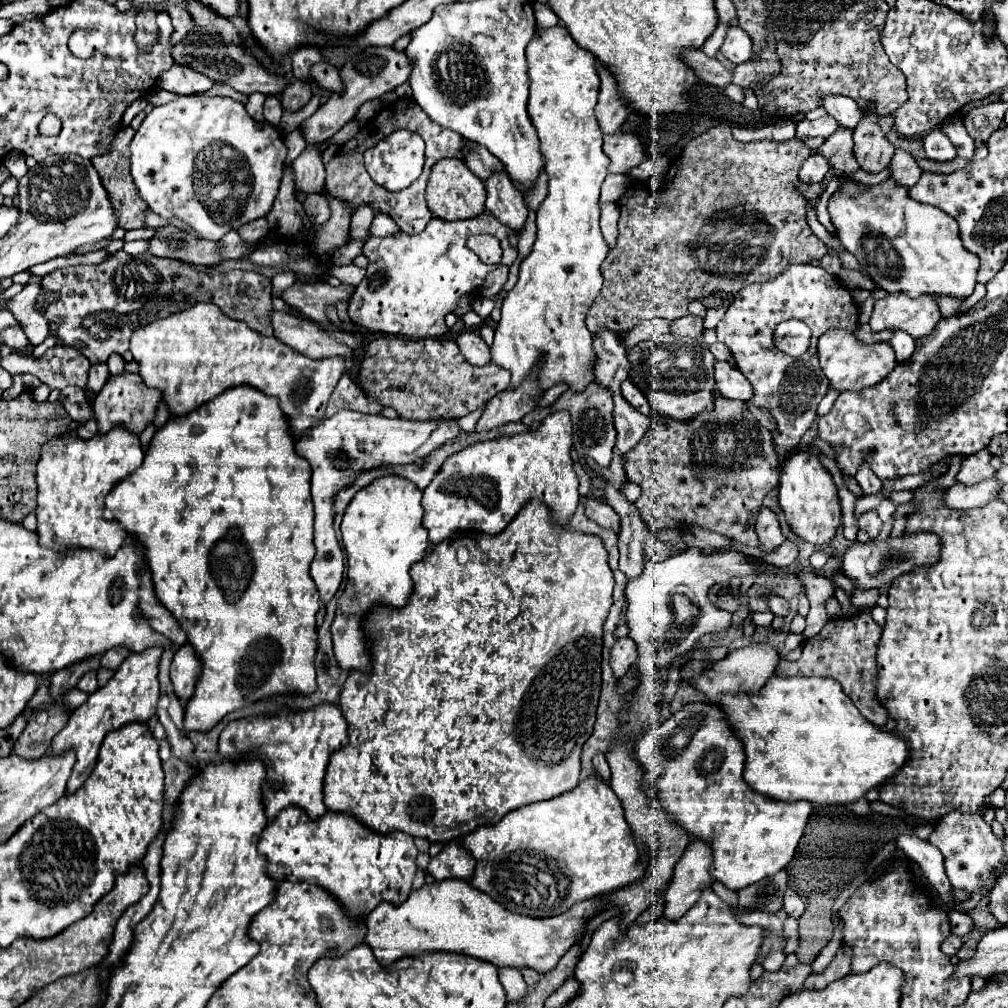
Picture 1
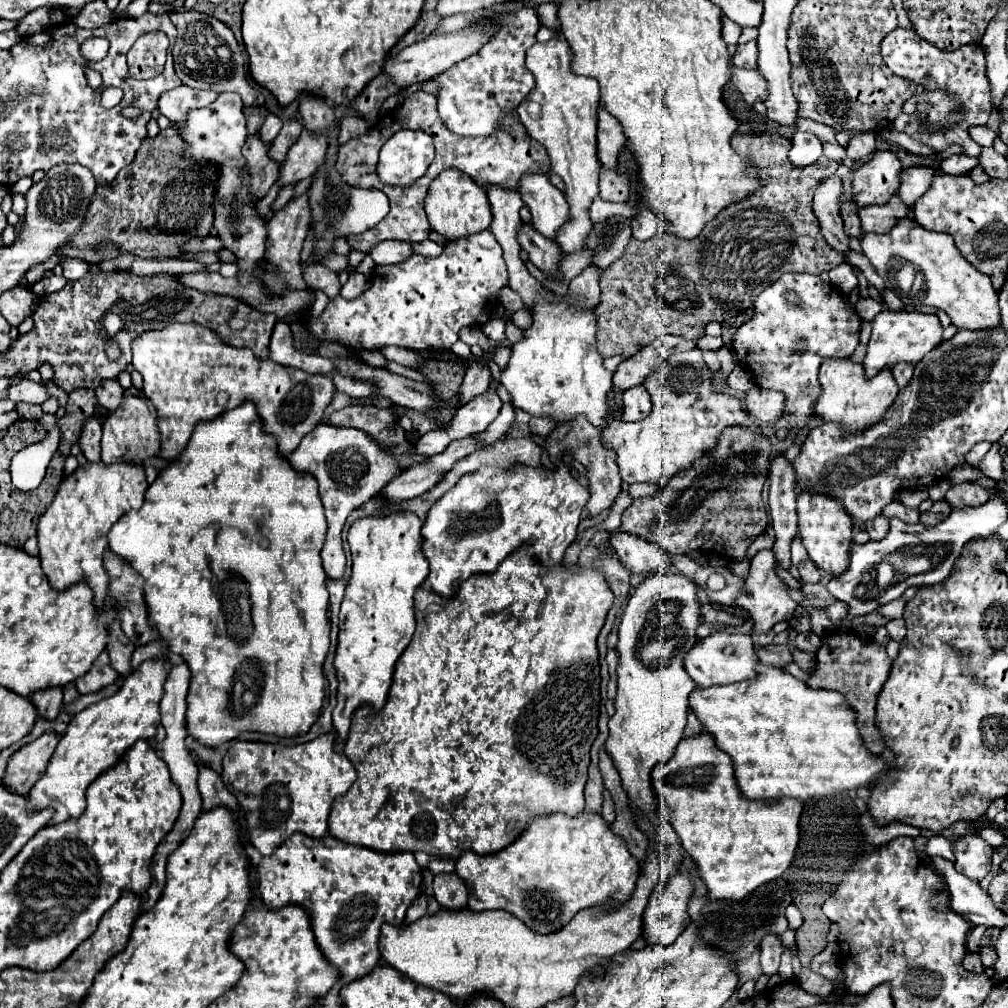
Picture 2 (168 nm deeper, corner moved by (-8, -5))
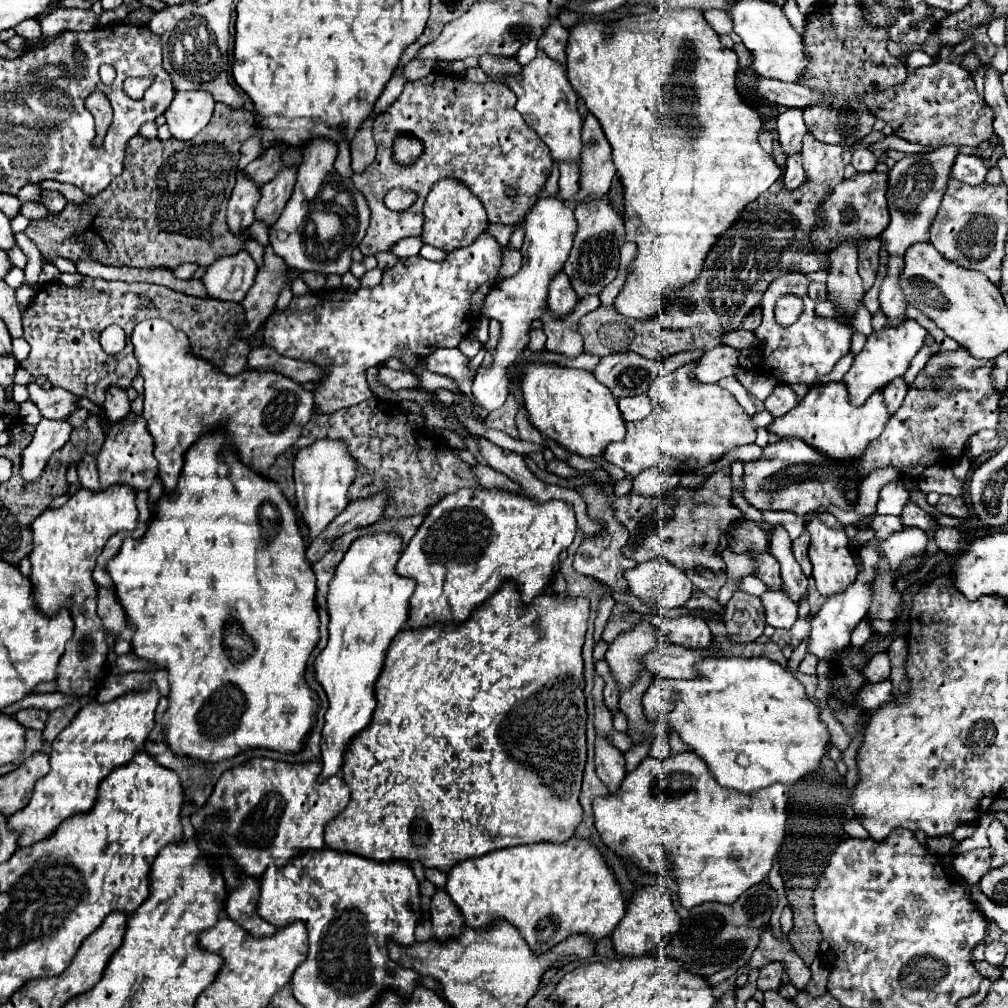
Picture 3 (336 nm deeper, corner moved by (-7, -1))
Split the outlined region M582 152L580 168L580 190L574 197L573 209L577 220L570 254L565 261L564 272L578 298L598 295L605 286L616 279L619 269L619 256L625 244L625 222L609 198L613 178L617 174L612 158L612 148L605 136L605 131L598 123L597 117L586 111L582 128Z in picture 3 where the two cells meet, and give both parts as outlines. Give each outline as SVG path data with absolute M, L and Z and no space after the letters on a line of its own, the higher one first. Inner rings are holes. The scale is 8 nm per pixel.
M586 111L582 128L582 152L580 168L580 190L574 197L573 206L592 197L609 193L613 178L617 174L612 158L612 148L597 117Z
M608 193L602 197L589 196L573 206L577 220L577 231L574 236L570 254L565 261L564 272L578 298L587 295L598 295L605 286L616 279L619 269L619 256L625 244L625 222L614 208Z

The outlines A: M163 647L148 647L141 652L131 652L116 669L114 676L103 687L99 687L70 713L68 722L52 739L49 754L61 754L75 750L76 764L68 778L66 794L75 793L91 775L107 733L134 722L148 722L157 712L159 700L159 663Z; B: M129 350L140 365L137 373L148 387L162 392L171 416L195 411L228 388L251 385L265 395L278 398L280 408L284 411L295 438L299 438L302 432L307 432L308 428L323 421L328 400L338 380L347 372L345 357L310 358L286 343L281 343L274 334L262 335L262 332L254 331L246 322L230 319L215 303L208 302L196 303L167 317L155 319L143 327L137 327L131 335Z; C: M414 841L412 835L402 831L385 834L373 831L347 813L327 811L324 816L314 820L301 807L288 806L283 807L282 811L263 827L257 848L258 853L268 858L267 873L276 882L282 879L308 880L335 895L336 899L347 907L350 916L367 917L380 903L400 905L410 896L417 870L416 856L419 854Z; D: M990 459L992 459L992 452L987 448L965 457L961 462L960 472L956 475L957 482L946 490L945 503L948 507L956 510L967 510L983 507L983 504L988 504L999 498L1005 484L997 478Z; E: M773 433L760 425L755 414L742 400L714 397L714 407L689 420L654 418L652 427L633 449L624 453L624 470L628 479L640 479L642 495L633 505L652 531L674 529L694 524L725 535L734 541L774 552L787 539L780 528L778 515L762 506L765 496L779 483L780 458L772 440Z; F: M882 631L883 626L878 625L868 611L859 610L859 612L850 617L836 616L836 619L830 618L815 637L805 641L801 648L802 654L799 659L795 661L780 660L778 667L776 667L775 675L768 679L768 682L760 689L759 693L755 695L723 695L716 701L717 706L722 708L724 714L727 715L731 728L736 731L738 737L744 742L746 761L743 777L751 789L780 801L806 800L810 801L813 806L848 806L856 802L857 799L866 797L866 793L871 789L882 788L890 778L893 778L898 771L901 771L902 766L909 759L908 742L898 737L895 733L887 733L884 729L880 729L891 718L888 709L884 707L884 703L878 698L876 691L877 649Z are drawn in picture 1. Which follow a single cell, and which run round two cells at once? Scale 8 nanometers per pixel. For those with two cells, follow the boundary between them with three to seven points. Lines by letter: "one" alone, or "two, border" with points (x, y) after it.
A: one
B: one
C: one
D: two, border (995, 475), (975, 483), (965, 484), (957, 482)
E: two, border (761, 505), (758, 508), (754, 523), (761, 546)
F: two, border (775, 674), (780, 677), (809, 677), (815, 675), (833, 678), (859, 711), (879, 728)

